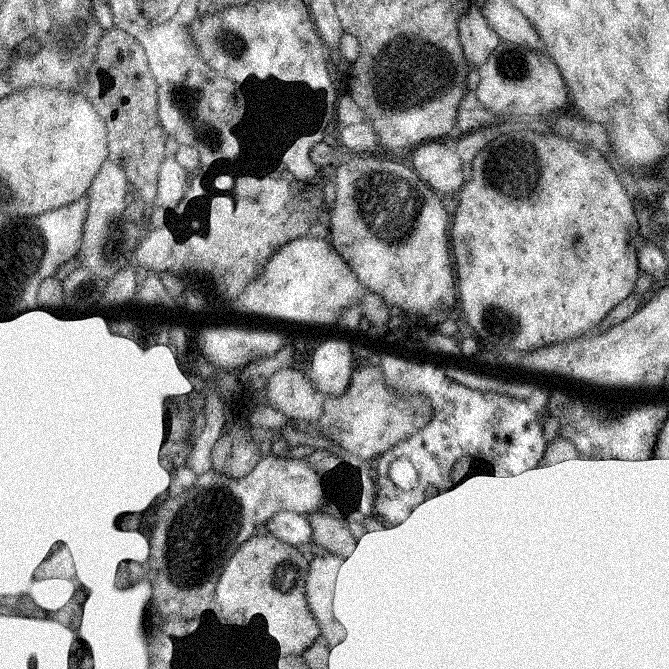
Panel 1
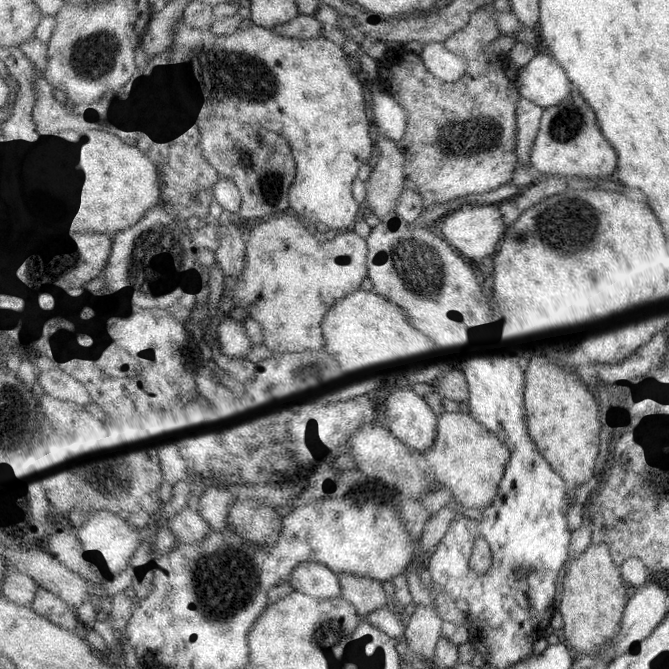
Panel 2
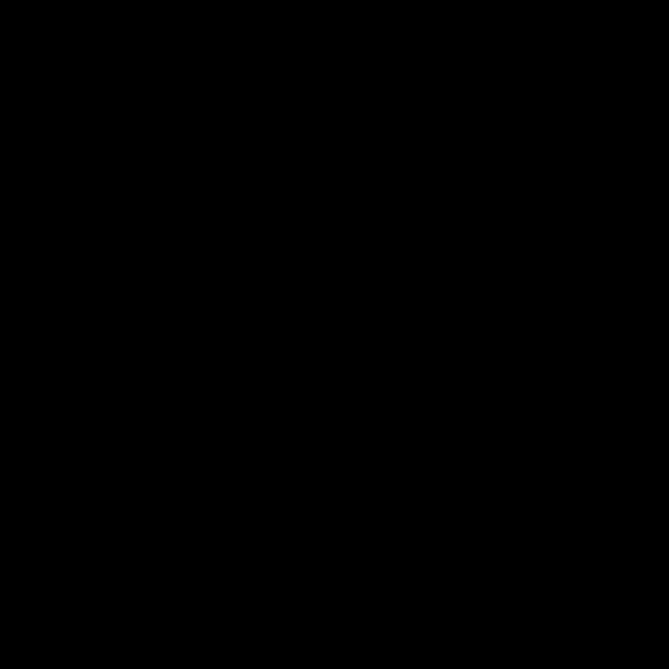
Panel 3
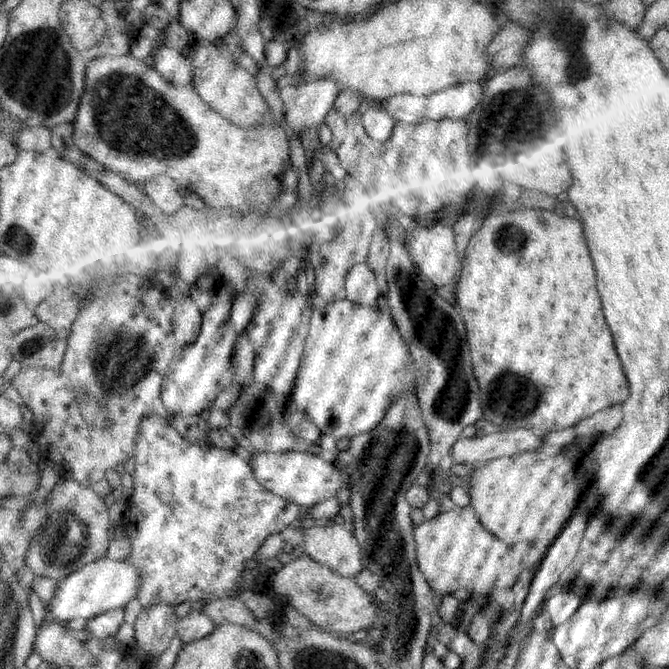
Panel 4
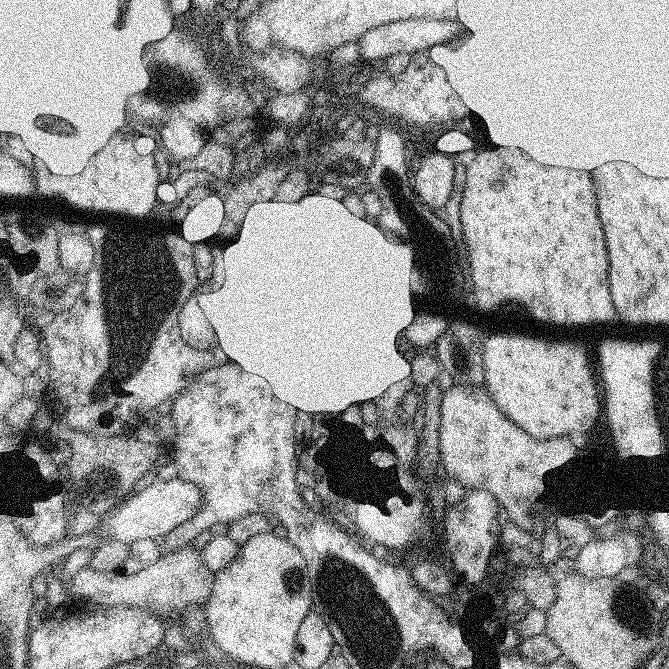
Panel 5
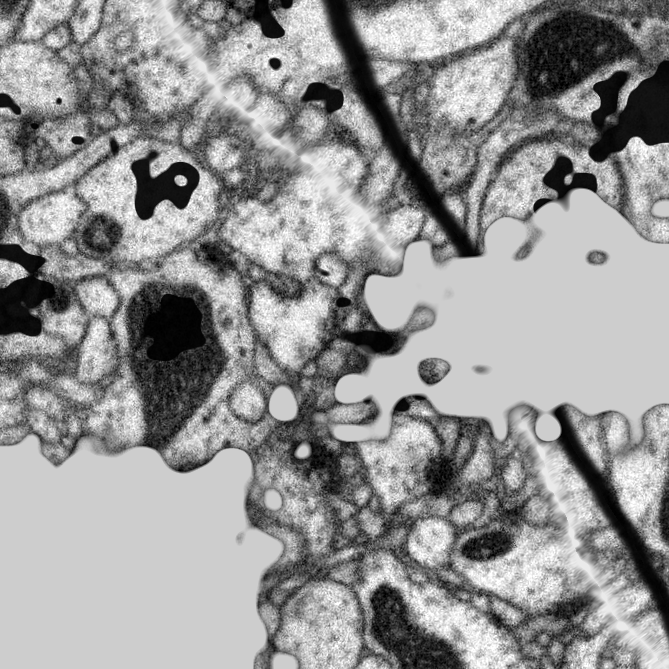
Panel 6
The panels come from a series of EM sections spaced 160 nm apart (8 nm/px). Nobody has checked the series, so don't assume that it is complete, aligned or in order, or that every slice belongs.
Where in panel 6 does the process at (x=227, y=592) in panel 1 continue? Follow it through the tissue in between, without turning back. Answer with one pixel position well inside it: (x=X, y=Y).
(x=321, y=641)

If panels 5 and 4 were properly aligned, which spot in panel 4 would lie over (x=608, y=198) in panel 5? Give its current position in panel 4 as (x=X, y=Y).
(x=608, y=264)

